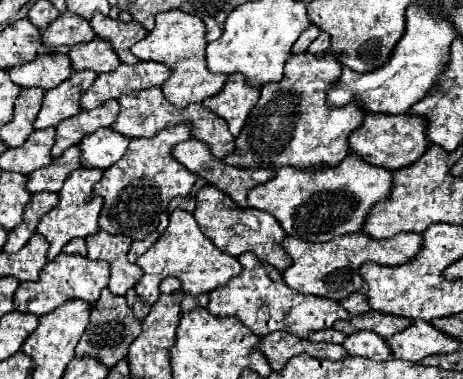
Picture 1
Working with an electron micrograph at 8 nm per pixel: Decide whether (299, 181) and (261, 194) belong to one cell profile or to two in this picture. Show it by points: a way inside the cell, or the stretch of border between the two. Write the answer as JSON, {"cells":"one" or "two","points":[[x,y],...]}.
{"cells":"one","points":[[276,197]]}

